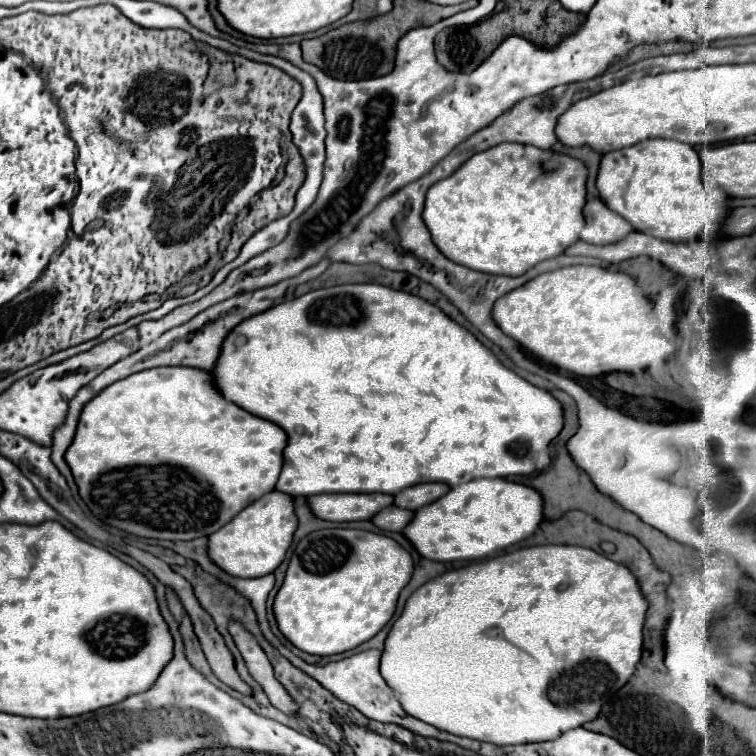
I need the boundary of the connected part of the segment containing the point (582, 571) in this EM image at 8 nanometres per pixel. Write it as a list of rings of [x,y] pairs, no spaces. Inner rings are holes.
[[[548,544],[548,546],[528,546],[518,548],[514,552],[506,552],[502,556],[482,560],[468,564],[464,568],[448,570],[426,584],[422,584],[418,590],[412,592],[412,596],[406,600],[402,616],[394,622],[382,652],[380,672],[388,686],[394,690],[396,698],[400,700],[402,708],[426,722],[432,724],[444,732],[466,736],[480,742],[490,742],[498,746],[508,744],[528,744],[528,742],[544,742],[554,740],[566,730],[572,730],[576,726],[582,726],[590,720],[594,720],[604,704],[604,700],[618,692],[634,674],[636,664],[642,656],[642,628],[645,625],[648,602],[644,594],[640,592],[640,586],[632,572],[612,562],[610,558],[582,546],[562,546],[562,544]]]

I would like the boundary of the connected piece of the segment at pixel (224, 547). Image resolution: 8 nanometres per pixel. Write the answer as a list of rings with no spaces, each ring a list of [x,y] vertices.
[[[270,492],[252,502],[244,512],[238,512],[218,532],[208,536],[208,558],[222,572],[238,578],[260,578],[272,574],[284,560],[286,550],[292,544],[294,530],[298,526],[292,498],[284,492]]]

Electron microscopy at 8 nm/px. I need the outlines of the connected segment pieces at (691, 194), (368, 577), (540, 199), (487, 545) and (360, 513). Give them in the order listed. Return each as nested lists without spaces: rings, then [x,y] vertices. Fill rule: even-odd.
[[[650,138],[622,150],[606,152],[600,158],[596,188],[604,204],[628,220],[634,230],[660,236],[662,240],[702,238],[708,228],[720,228],[720,220],[728,214],[724,192],[718,192],[718,198],[706,198],[698,152],[670,138]]]
[[[324,528],[302,538],[288,562],[286,578],[274,598],[274,616],[278,628],[298,650],[314,656],[332,656],[348,652],[376,636],[396,610],[400,590],[408,584],[414,564],[412,556],[384,534],[346,528]]]
[[[500,144],[496,148],[478,152],[468,162],[464,162],[452,176],[432,184],[432,188],[428,188],[428,192],[426,192],[422,220],[424,220],[426,228],[430,230],[434,244],[448,260],[458,262],[458,264],[478,270],[478,272],[518,276],[518,274],[524,274],[534,264],[562,254],[564,248],[568,248],[568,244],[574,244],[576,240],[580,240],[580,204],[584,204],[584,196],[586,196],[586,174],[588,174],[586,166],[580,160],[570,158],[566,154],[554,154],[552,150],[540,150],[540,148],[532,148],[532,146],[524,146],[524,144]]]
[[[480,478],[480,480],[470,480],[466,484],[458,484],[440,500],[434,500],[432,504],[426,504],[424,508],[416,510],[414,518],[402,532],[422,558],[436,562],[456,562],[456,560],[486,558],[492,556],[492,552],[498,552],[520,540],[526,540],[536,532],[540,520],[542,520],[542,500],[534,488],[508,482],[502,478]]]
[[[316,494],[306,498],[308,508],[320,520],[354,522],[370,520],[380,508],[392,504],[390,494]]]

